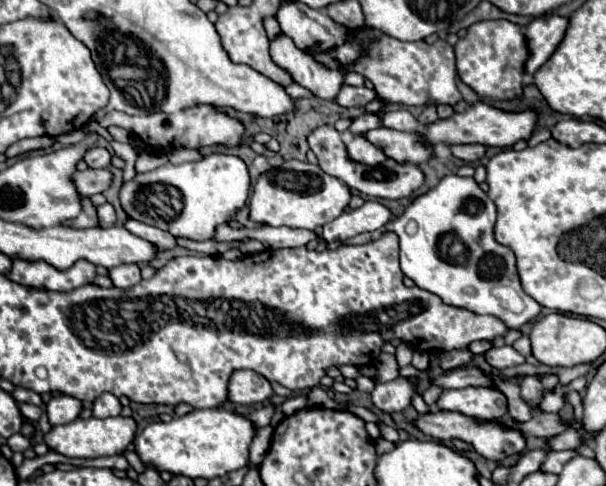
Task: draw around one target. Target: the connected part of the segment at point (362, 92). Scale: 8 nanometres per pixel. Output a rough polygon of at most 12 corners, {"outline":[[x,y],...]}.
{"outline":[[343,86],[335,104],[353,108],[365,106],[375,92],[361,86]]}

